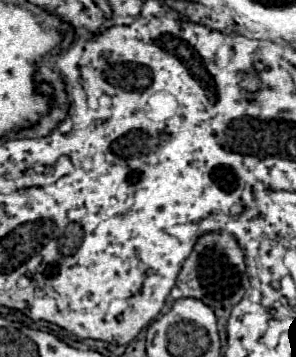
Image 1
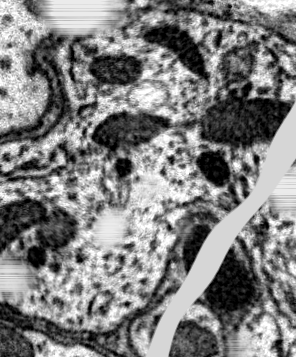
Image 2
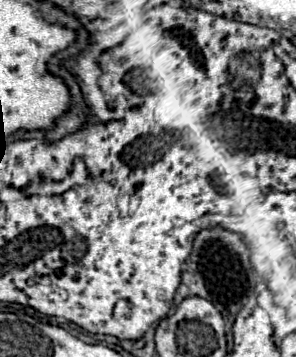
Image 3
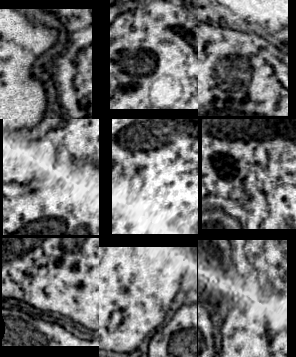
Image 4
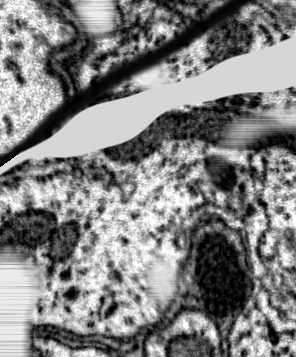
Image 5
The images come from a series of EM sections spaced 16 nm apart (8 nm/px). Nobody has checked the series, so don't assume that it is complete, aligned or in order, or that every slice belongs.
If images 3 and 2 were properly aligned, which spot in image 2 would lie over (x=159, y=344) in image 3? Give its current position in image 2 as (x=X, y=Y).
(x=133, y=337)

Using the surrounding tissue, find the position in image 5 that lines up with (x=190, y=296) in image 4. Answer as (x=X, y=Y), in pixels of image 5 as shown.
(x=189, y=303)

